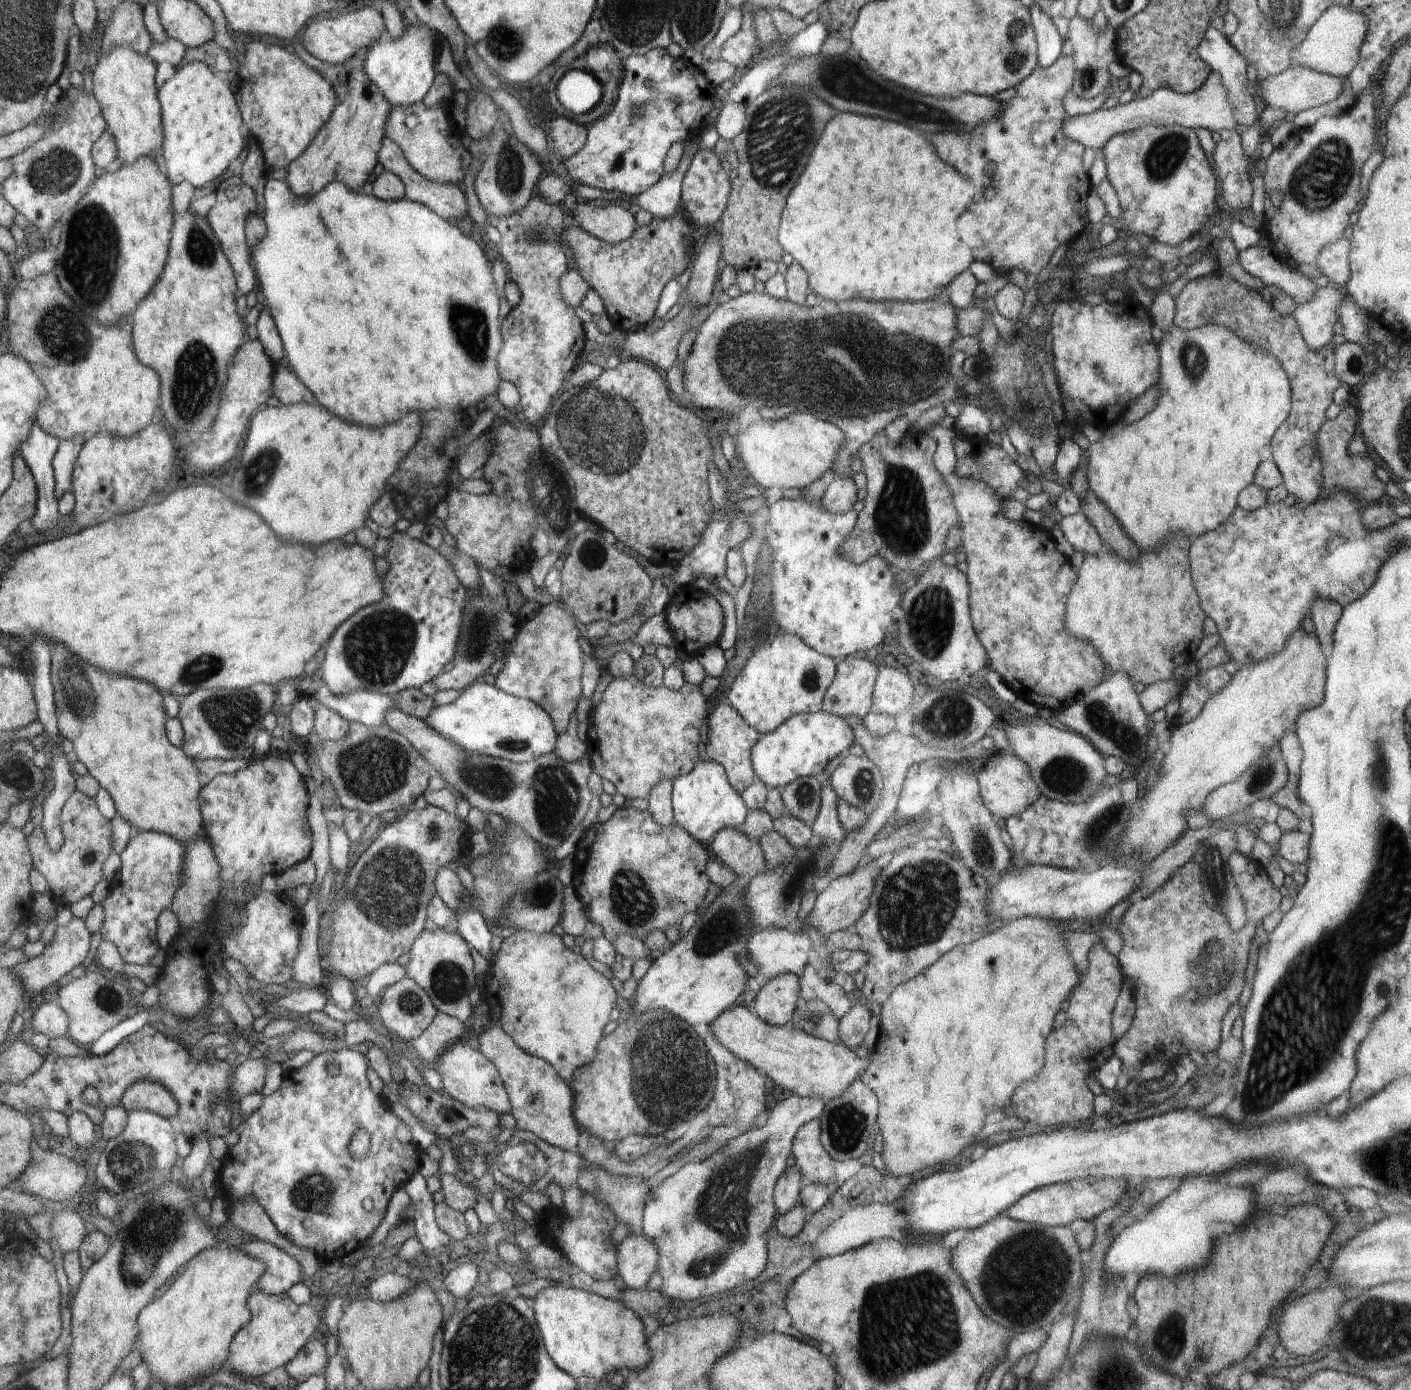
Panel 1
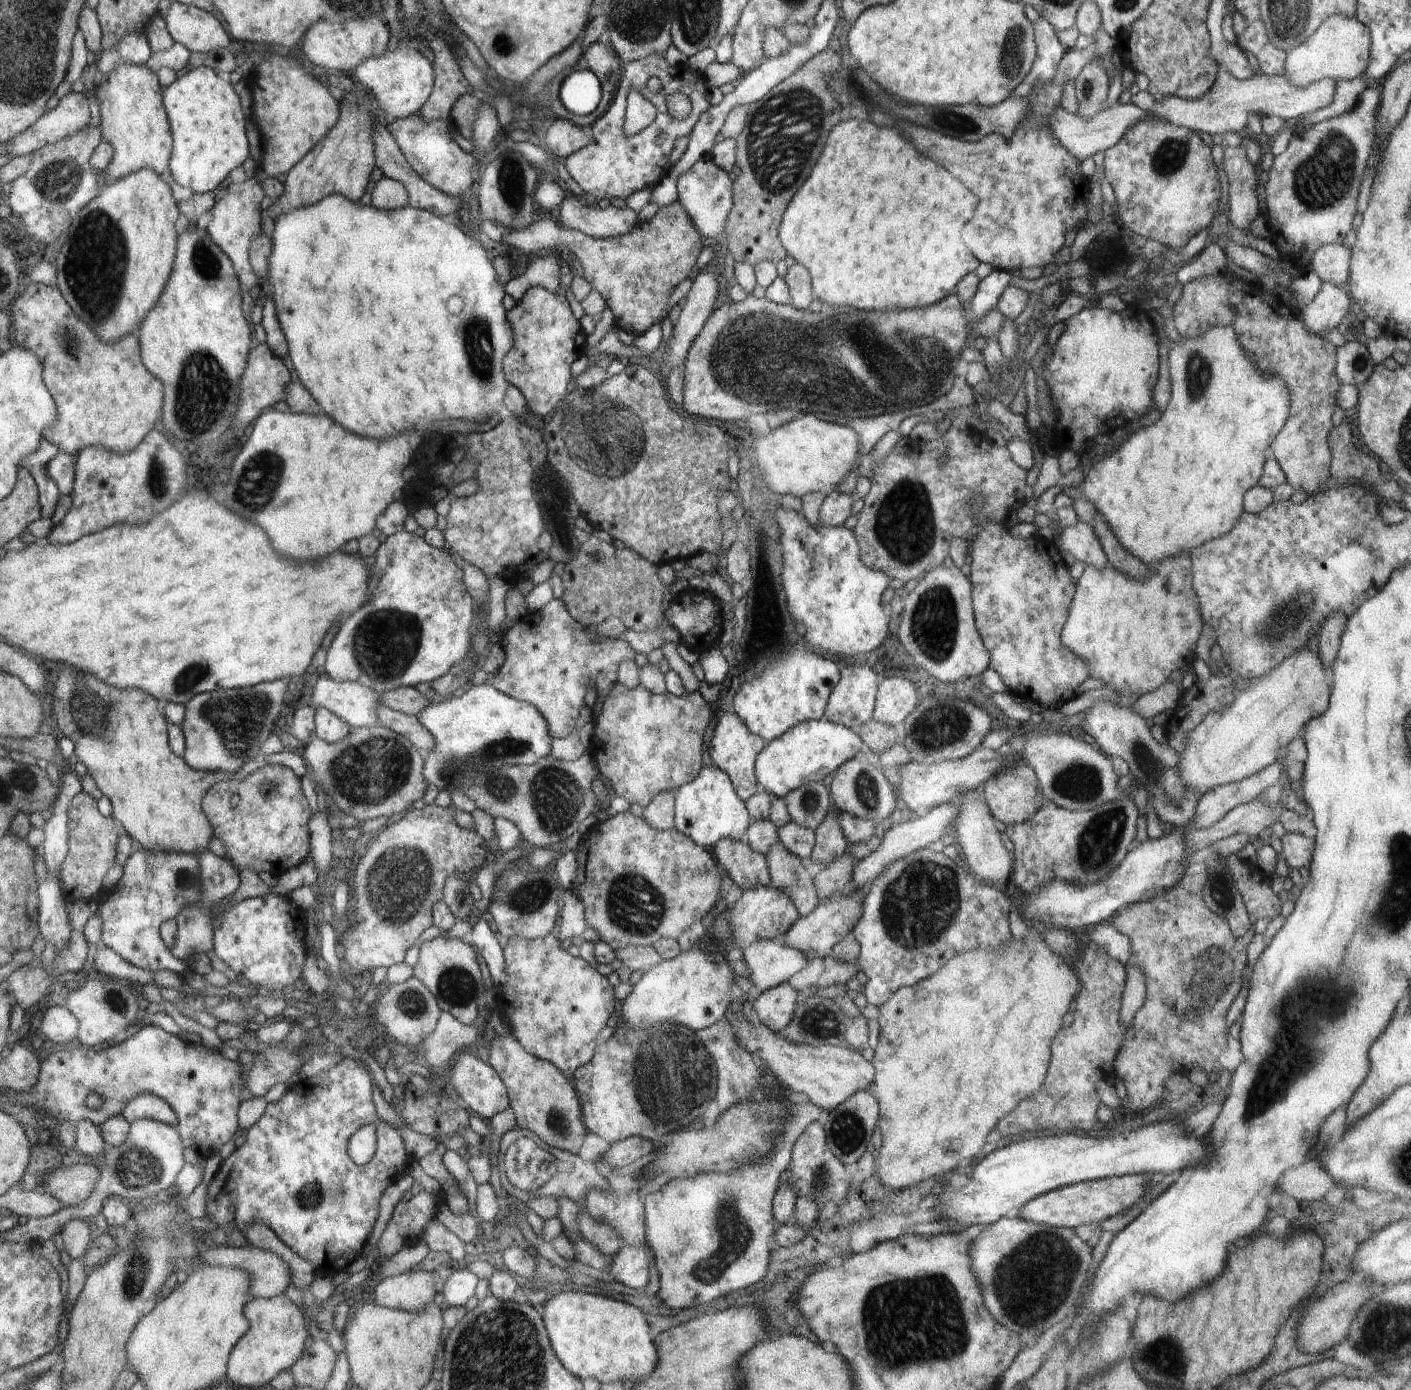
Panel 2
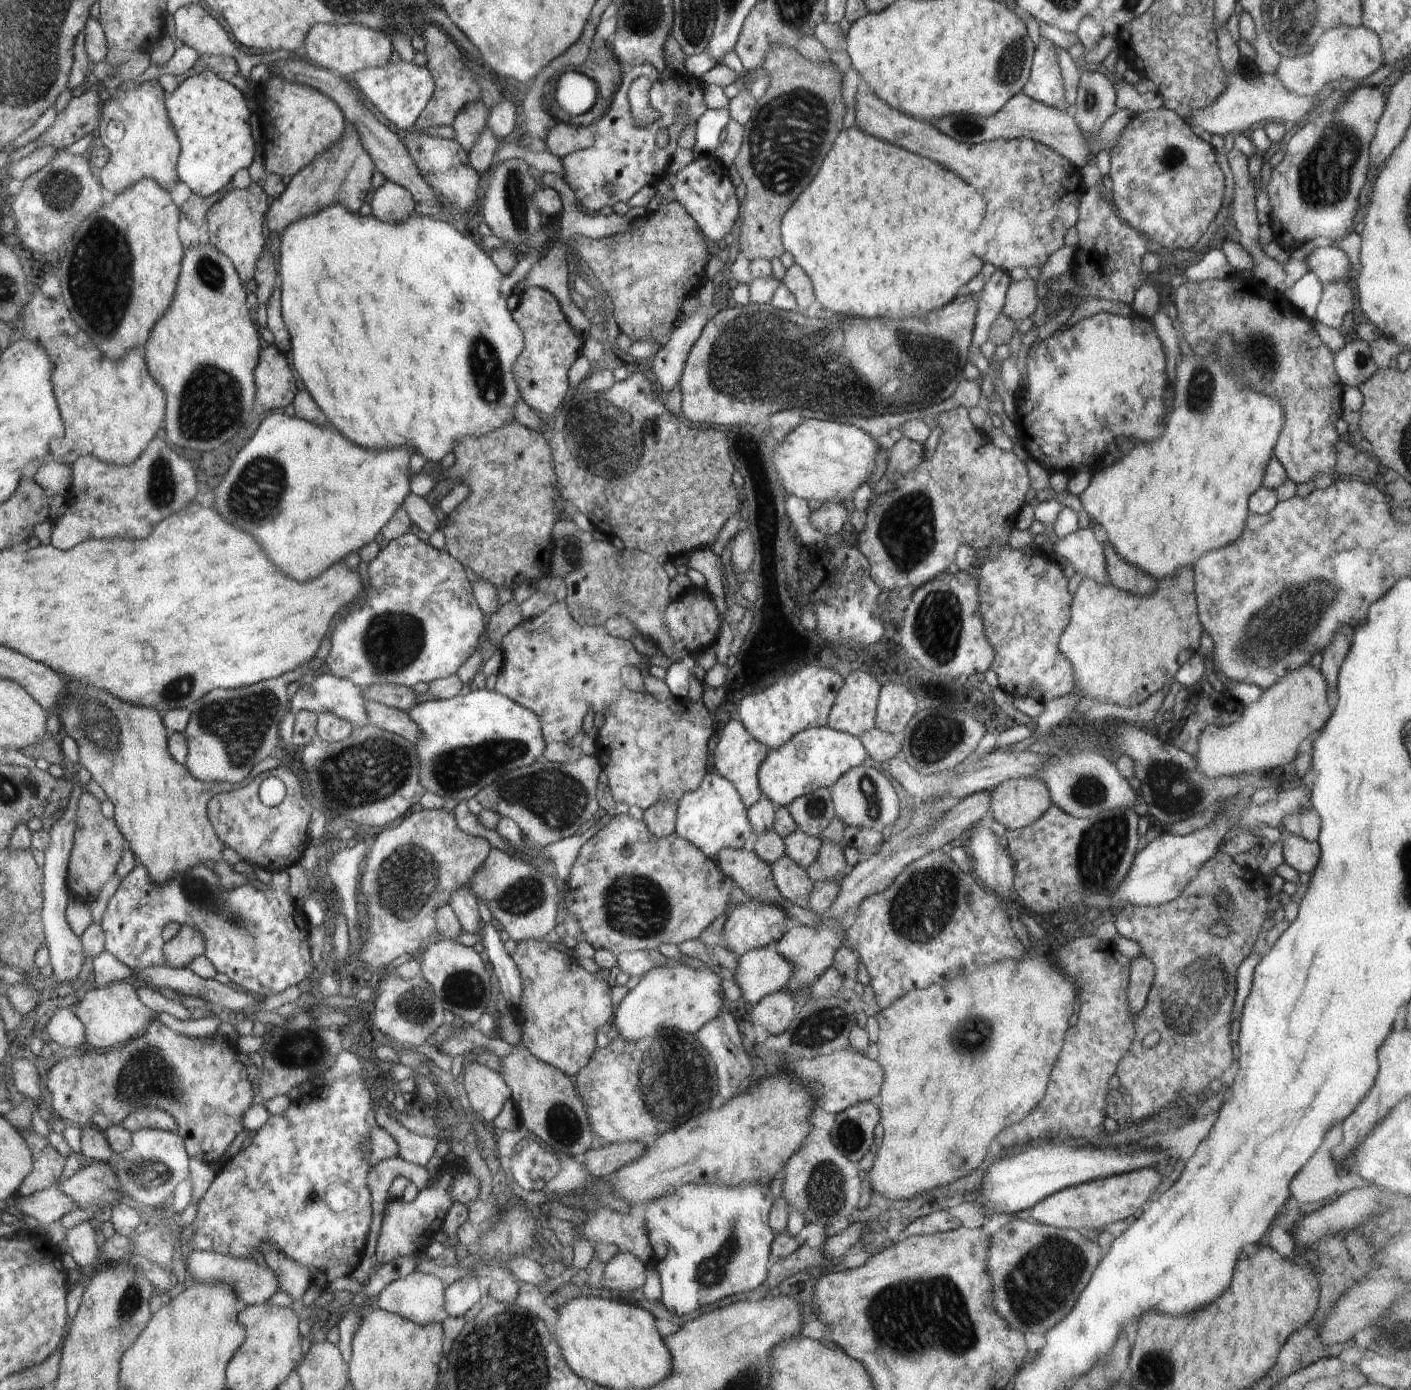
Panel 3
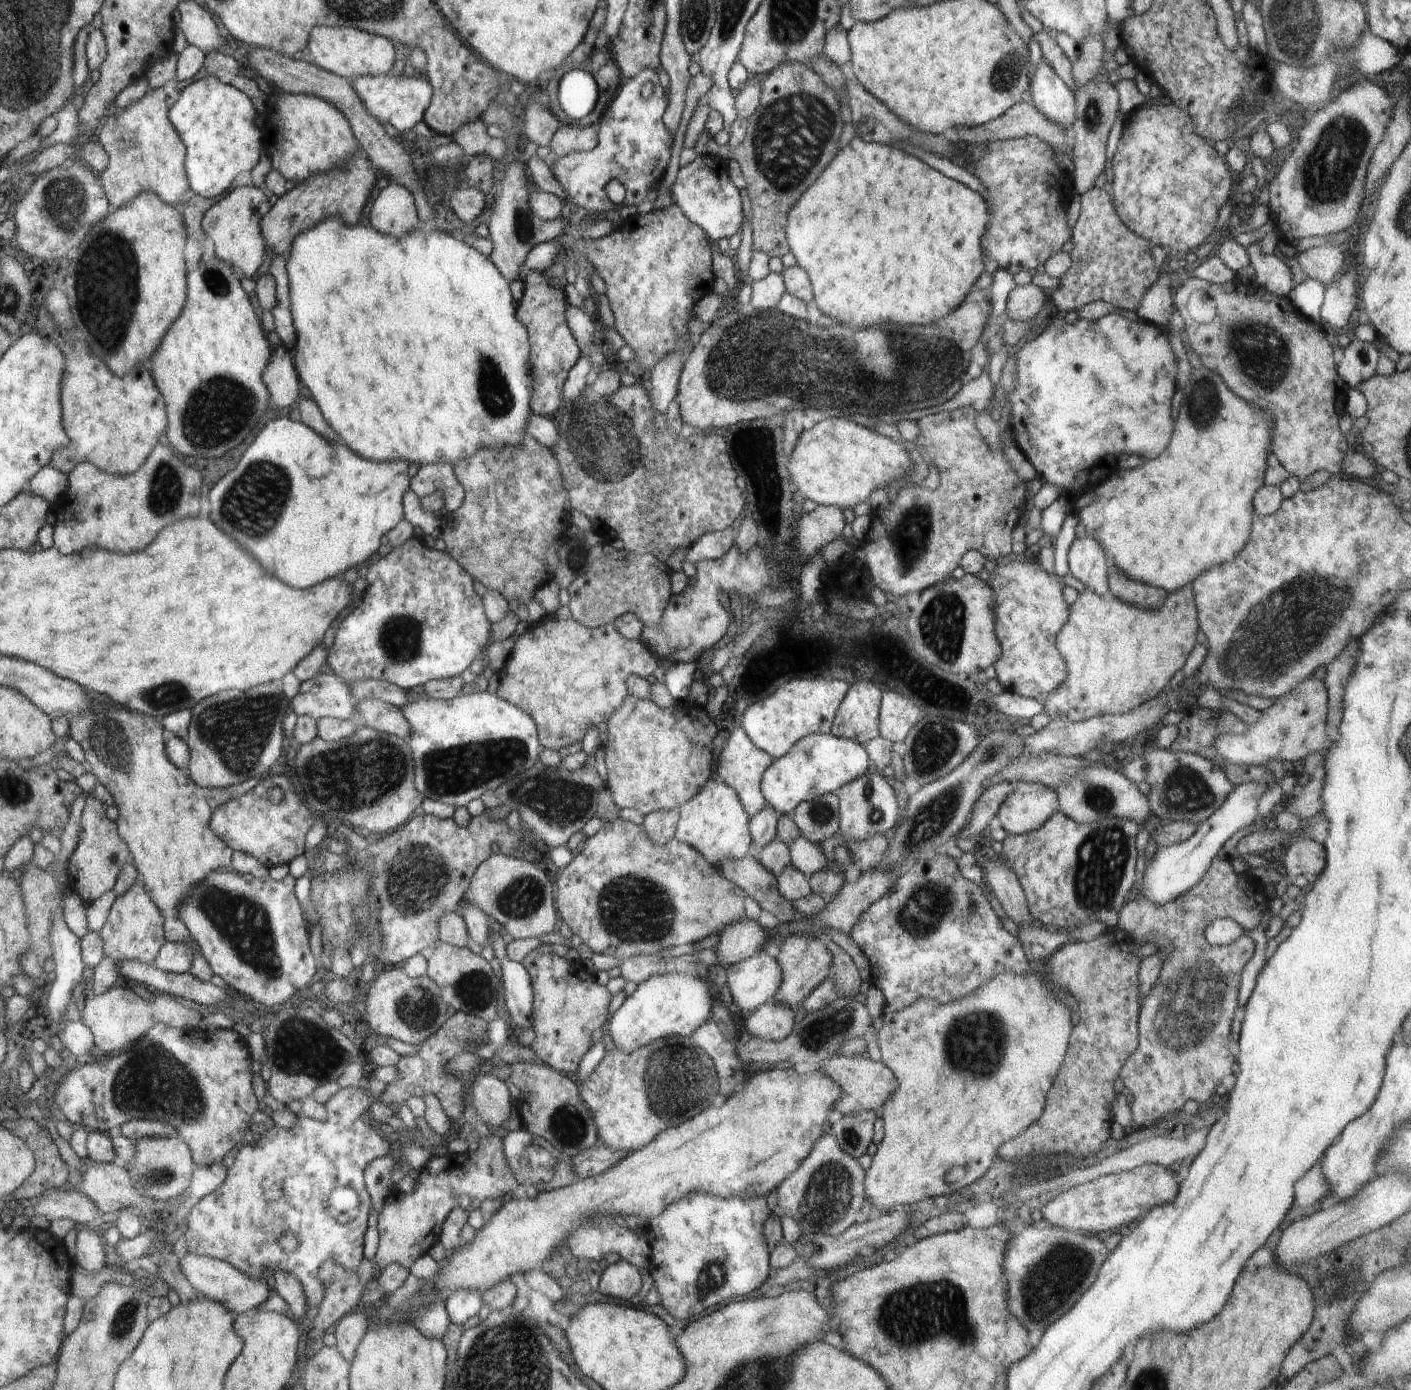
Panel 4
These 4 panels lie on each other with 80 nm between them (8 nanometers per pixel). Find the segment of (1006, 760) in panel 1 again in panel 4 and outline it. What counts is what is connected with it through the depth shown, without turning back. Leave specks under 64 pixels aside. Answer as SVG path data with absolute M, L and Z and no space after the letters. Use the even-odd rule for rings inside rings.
M1021 781L1014 783L1010 796L1002 800L998 814L996 814L995 824L1003 827L1009 834L1026 834L1036 828L1042 828L1046 820L1054 816L1056 812L1059 812L1059 806L1055 790L1038 782Z

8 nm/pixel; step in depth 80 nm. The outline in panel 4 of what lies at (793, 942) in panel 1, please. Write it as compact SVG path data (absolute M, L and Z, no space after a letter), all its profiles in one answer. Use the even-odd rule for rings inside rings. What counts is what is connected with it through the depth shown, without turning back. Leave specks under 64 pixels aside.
M768 952L736 962L726 968L727 984L738 1008L755 1012L775 998L782 984L782 968Z

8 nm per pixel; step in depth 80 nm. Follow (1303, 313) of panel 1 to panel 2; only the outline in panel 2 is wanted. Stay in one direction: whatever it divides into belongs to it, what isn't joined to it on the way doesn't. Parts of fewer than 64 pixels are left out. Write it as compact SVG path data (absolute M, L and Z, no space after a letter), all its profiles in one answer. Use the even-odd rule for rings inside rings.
M1322 283L1316 298L1301 308L1300 316L1309 332L1326 337L1327 332L1338 327L1342 318L1348 316L1354 308L1345 286Z

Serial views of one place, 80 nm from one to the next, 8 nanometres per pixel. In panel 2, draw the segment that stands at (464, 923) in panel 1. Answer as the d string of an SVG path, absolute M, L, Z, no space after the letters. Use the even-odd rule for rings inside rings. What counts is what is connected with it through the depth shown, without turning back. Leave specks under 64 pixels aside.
M481 918L471 920L468 941L480 950L490 970L495 986L504 985L509 975L503 949L500 947L495 932L489 927L489 923Z

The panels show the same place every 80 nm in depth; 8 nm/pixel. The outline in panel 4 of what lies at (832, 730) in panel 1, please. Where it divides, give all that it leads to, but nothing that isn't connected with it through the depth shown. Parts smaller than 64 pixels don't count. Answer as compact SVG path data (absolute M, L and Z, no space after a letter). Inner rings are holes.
M831 733L812 734L800 740L788 755L775 758L771 767L764 772L762 794L767 800L766 804L778 814L792 816L801 803L822 794L837 794L844 784L854 782L871 767L862 744Z

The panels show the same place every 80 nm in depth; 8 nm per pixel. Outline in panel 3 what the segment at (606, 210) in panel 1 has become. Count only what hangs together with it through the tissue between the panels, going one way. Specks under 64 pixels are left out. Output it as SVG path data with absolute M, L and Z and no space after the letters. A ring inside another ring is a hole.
M536 171L538 188L542 189L554 189L561 198L563 209L558 217L555 219L557 224L556 234L557 237L563 241L567 241L569 237L582 235L591 239L603 239L612 236L616 233L624 232L629 227L629 222L632 219L643 217L647 214L647 207L634 207L625 216L620 216L614 212L612 216L604 216L602 213L588 212L581 204L577 201L574 191L568 186L567 182L561 175L556 173L549 173L543 171Z

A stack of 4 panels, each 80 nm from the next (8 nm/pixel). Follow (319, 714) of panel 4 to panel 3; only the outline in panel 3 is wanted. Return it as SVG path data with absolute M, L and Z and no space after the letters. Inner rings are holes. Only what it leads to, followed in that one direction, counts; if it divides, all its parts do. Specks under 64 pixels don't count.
M322 673L314 678L310 688L299 690L298 693L293 695L291 701L293 713L301 710L307 710L317 715L320 713L332 713L342 720L351 722L353 726L368 724L363 687L356 686L351 680L334 676L332 673Z

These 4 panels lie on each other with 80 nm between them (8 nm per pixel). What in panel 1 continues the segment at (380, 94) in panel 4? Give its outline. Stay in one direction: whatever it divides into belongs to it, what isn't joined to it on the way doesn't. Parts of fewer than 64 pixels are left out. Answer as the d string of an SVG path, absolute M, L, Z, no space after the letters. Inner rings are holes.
M404 25L403 31L403 36L400 39L391 40L388 37L380 40L374 48L369 48L366 53L367 59L364 61L364 74L383 92L385 99L388 104L392 105L392 108L404 108L424 100L435 82L434 76L437 75L434 74L434 56L432 56L434 44L428 42L426 32L419 25Z

